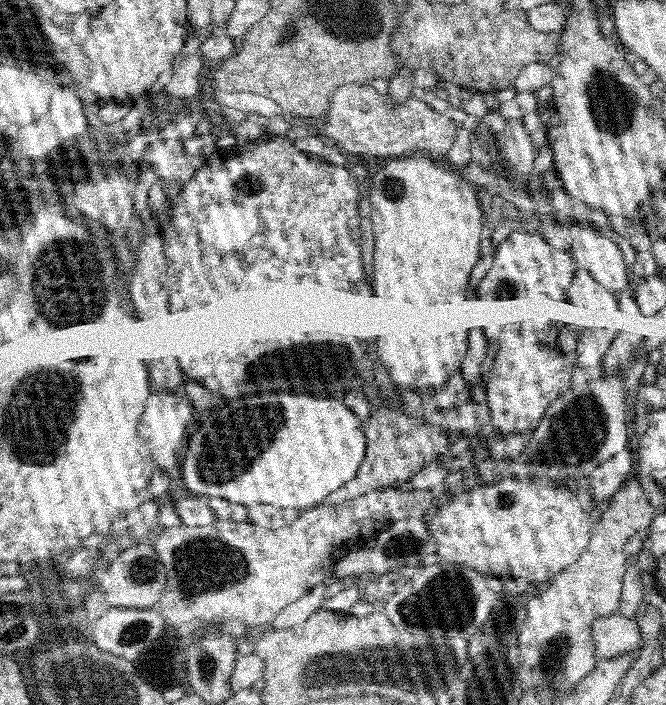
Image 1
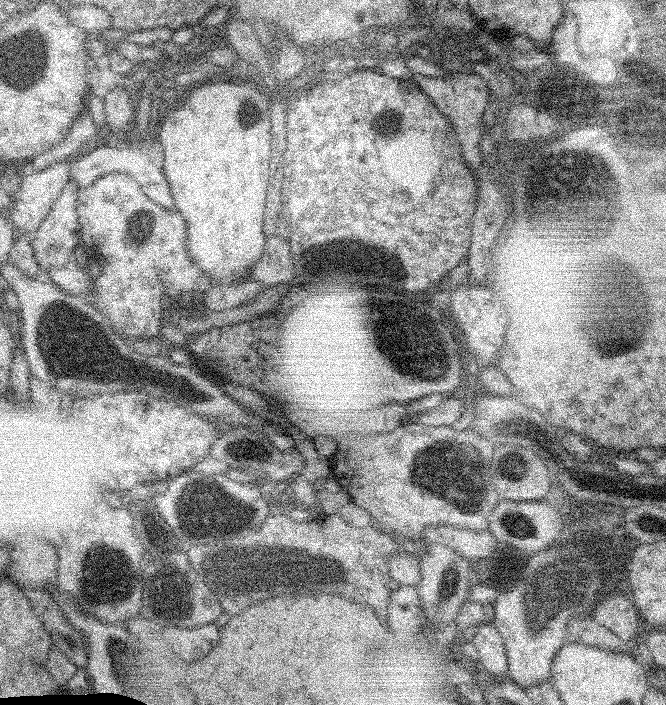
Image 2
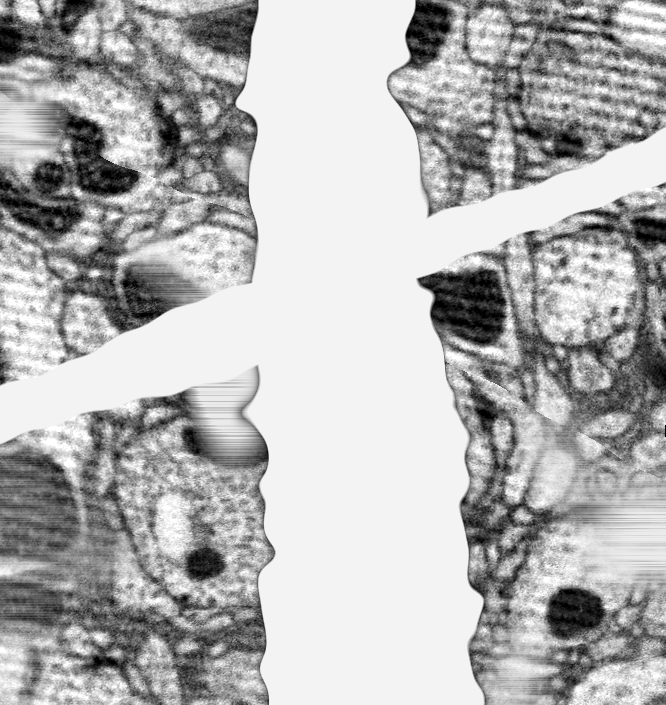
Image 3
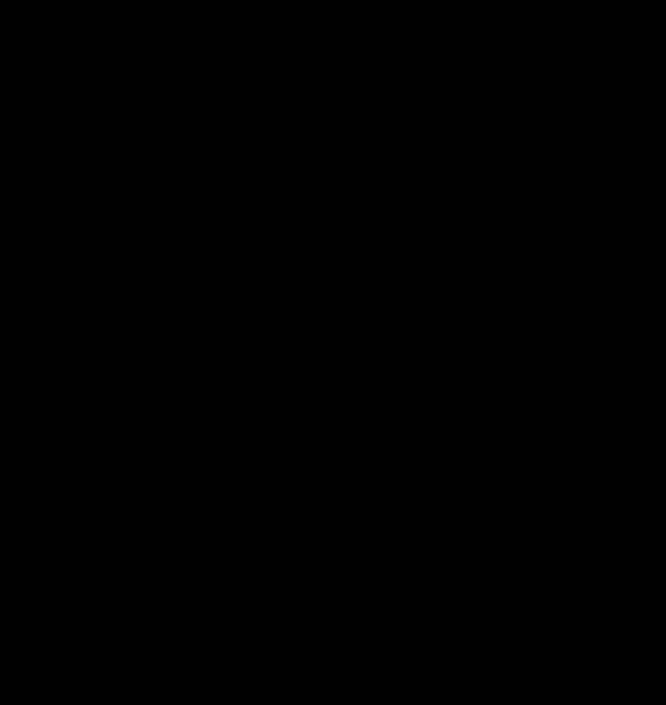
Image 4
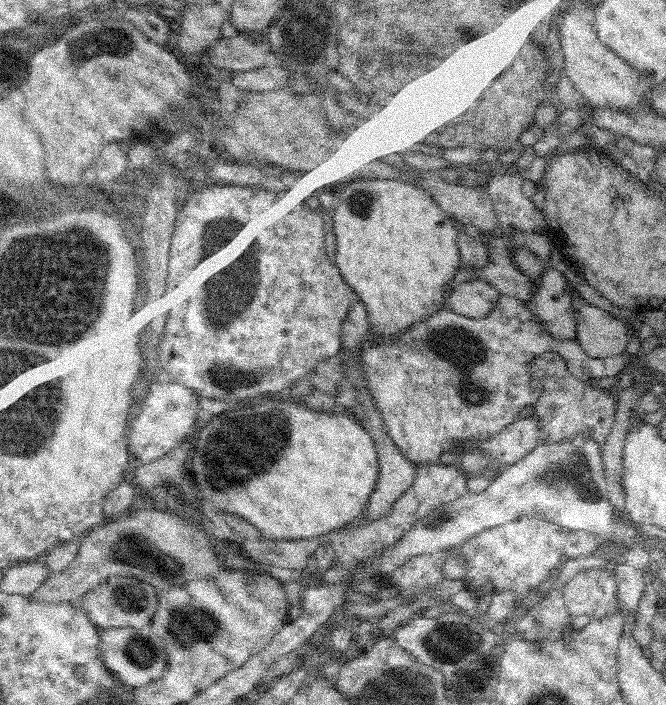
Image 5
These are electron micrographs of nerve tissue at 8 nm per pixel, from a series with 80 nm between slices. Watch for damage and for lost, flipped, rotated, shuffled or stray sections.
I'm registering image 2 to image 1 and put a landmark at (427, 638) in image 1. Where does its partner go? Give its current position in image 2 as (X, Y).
(232, 544)

